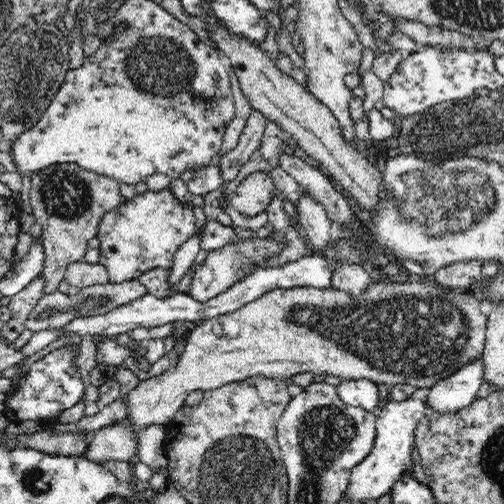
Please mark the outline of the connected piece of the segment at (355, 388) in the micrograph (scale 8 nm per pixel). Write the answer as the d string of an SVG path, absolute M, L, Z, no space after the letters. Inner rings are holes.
M347 379L337 386L337 391L346 404L363 408L371 413L376 413L376 410L383 404L378 396L378 384L371 380Z

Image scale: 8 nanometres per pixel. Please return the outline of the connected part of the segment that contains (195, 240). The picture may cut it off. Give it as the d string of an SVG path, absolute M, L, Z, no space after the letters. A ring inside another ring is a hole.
M205 225L198 229L195 234L192 234L192 236L190 236L190 238L174 253L169 275L171 292L168 296L174 293L179 293L179 283L192 269L192 264L194 264L196 254L198 254L198 251L201 249L199 244L203 237L204 229Z

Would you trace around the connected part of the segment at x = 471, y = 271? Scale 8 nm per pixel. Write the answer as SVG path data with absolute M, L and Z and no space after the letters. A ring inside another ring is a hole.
M468 261L456 263L440 268L435 274L434 279L439 286L454 291L469 291L475 284L482 279L480 261Z

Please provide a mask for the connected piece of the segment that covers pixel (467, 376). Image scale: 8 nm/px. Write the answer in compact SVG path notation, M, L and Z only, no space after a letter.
M481 356L470 358L462 368L429 389L429 411L447 414L474 402L476 393L485 382L485 366Z

